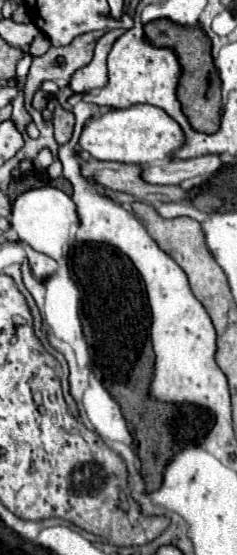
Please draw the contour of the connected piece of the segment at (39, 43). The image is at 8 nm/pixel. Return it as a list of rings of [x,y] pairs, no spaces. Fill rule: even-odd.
[[[38,34],[38,36],[32,40],[32,44],[30,44],[30,54],[32,54],[32,58],[36,58],[36,56],[42,56],[48,48],[50,48],[48,38],[46,38],[44,34]]]

